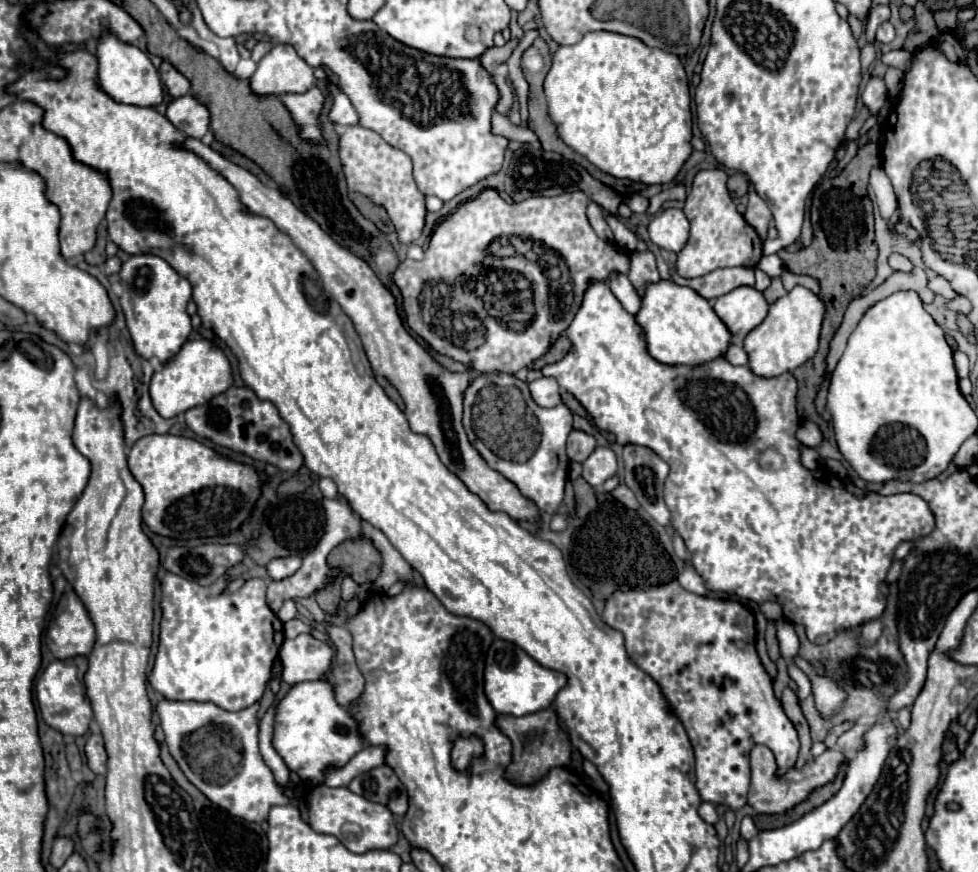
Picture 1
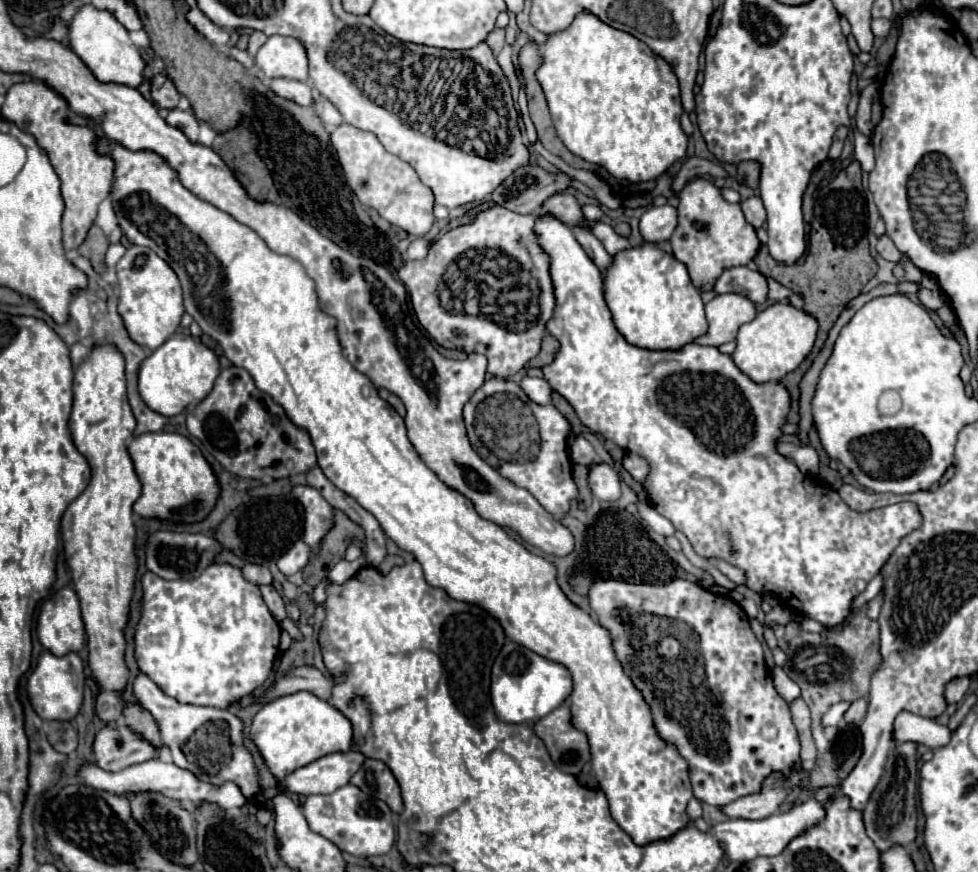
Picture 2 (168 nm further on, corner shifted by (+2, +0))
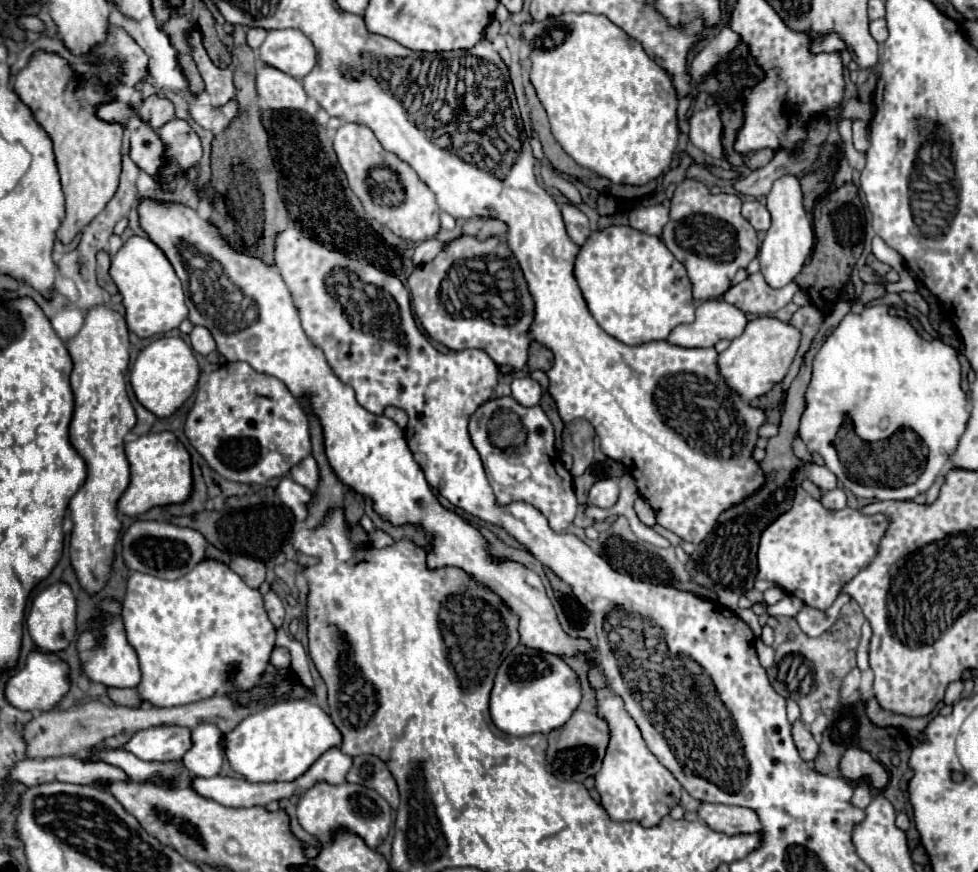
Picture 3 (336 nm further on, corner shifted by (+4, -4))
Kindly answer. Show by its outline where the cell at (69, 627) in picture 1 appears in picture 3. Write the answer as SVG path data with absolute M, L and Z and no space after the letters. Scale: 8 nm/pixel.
M61 581L53 583L35 595L31 609L29 609L29 617L27 617L27 629L29 629L33 643L41 651L51 651L51 653L61 651L75 639L75 631L77 631L75 597L73 597L73 591L67 583L61 583Z

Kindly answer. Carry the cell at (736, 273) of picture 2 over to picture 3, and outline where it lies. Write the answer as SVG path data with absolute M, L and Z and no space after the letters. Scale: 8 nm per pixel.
M761 273L749 275L743 283L735 285L725 293L725 301L741 309L743 313L751 313L757 317L763 317L767 313L775 313L781 307L785 307L793 295L801 287L797 283L789 283L783 289L771 289Z

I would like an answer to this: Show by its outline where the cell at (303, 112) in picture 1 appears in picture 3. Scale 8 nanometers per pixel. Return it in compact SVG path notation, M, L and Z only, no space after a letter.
M261 65L257 73L257 95L263 109L303 109L307 101L299 79L269 65Z

